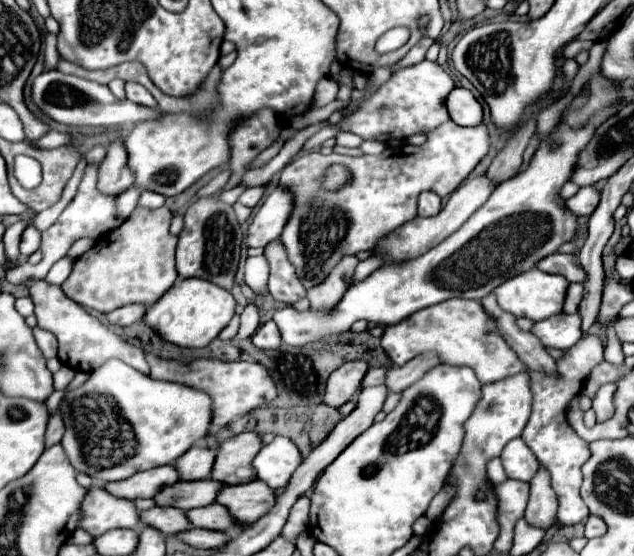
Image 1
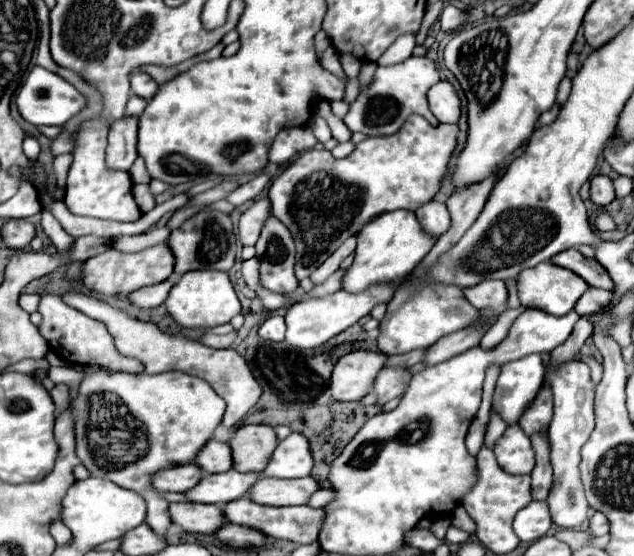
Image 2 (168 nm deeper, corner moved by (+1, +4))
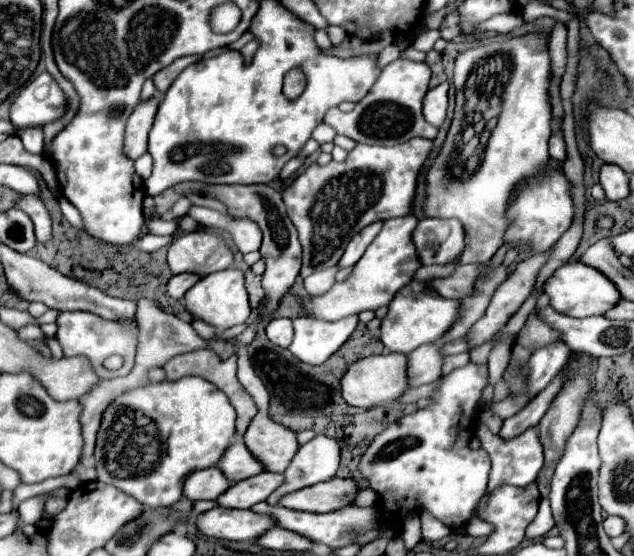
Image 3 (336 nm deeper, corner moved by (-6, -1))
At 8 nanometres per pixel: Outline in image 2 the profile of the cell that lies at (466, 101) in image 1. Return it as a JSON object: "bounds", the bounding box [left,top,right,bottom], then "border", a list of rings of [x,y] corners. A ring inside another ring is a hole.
{"bounds":[427,81,461,123],"border":[[[449,81],[435,83],[427,93],[427,101],[431,103],[429,109],[439,119],[439,123],[457,123],[459,113],[461,113],[459,111],[459,97],[453,91]]]}

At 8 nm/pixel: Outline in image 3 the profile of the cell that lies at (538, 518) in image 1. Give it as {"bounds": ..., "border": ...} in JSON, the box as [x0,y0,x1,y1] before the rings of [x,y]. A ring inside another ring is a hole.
{"bounds":[536,354,592,498],"border":[[[580,354],[580,360],[574,362],[574,368],[572,368],[572,378],[564,384],[562,392],[556,396],[556,400],[552,402],[552,406],[548,408],[548,412],[544,414],[544,418],[540,420],[540,424],[536,426],[538,428],[538,436],[540,436],[540,442],[544,446],[544,468],[540,470],[538,478],[536,478],[536,484],[540,488],[540,494],[542,498],[548,498],[548,488],[550,488],[550,478],[554,474],[554,468],[564,452],[564,442],[566,438],[572,434],[572,428],[576,428],[578,424],[578,414],[580,414],[580,404],[584,400],[584,396],[590,392],[590,384],[588,384],[588,372],[590,372],[590,362],[592,358],[588,354]]]}

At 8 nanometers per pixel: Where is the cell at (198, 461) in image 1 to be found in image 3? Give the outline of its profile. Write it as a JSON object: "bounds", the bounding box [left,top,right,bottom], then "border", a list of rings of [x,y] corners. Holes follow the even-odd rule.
{"bounds":[216,442,262,482],"border":[[[242,442],[226,448],[224,456],[220,458],[220,462],[216,466],[232,482],[246,480],[246,478],[250,478],[262,470],[262,464],[254,460],[254,456],[248,452],[248,448]]]}

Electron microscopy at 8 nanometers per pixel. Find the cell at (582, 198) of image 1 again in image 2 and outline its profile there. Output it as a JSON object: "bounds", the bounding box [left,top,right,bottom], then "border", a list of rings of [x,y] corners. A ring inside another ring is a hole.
{"bounds":[591,175,615,207],"border":[[[595,175],[591,179],[591,201],[597,203],[599,207],[609,205],[615,199],[615,187],[613,179],[607,175]]]}

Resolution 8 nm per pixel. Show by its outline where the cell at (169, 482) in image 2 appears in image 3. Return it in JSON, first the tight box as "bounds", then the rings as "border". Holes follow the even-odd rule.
{"bounds":[184,466,230,500],"border":[[[216,466],[196,470],[184,482],[184,496],[188,500],[216,500],[230,484]]]}

